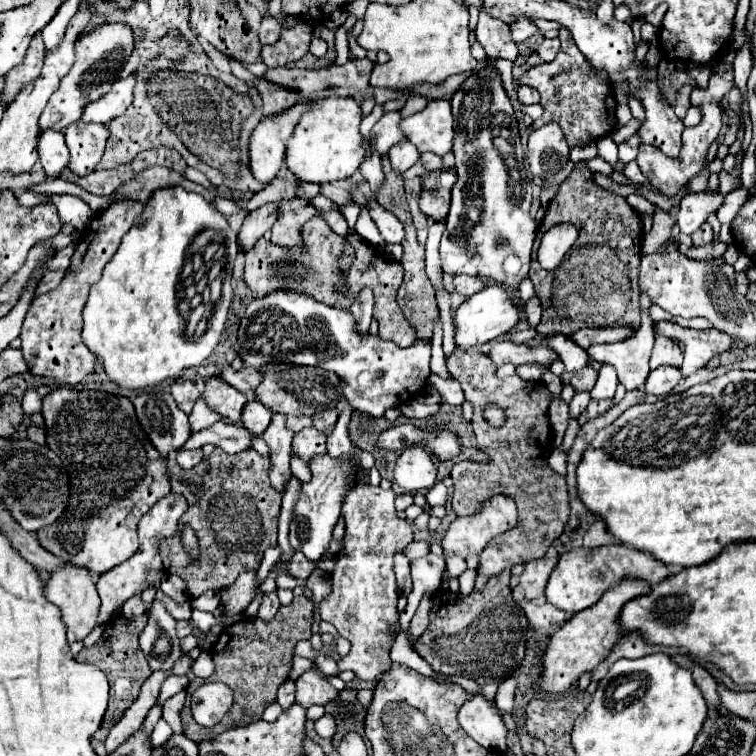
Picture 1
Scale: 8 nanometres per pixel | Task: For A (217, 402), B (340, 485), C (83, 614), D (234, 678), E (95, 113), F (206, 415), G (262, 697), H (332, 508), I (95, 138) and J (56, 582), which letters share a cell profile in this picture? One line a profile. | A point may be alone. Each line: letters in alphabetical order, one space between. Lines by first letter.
A
B H
C J
D G
E
F
I

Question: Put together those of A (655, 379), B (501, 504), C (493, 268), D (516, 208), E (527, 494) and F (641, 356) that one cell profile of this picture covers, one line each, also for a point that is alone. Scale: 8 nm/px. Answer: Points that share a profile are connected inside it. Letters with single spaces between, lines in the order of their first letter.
A
B
C D
E
F

